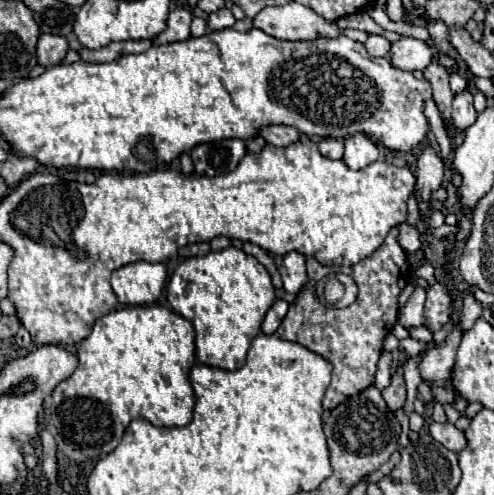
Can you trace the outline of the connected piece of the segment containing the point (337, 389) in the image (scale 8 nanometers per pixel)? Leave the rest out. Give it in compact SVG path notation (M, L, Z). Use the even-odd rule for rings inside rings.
M392 229L384 239L384 243L372 255L368 255L366 259L362 259L352 267L326 267L312 257L306 259L310 283L298 293L298 299L290 305L276 335L288 341L296 341L308 347L310 351L332 361L334 371L332 371L332 383L324 395L324 409L334 409L336 405L344 403L348 397L358 395L360 391L364 391L374 383L382 341L396 323L398 295L404 289L410 275L410 263L406 259L406 253L398 245L396 237L398 237L398 229ZM334 271L342 271L350 275L358 285L358 297L346 309L326 307L314 295L314 281L320 281L324 275Z

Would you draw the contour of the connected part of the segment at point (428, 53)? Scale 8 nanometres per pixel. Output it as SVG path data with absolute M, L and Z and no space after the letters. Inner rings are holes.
M400 37L396 43L392 43L392 65L404 71L416 71L416 69L426 69L434 57L434 49L414 37Z

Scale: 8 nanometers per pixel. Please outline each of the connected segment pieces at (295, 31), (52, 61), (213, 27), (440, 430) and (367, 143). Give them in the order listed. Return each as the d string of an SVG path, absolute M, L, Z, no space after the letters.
M286 3L264 7L254 19L254 27L262 29L264 33L286 39L286 41L308 41L316 37L336 37L340 29L336 23L330 23L310 11L300 3Z
M40 35L38 39L38 63L44 67L52 67L64 59L68 51L68 41L60 35Z
M220 9L220 11L214 11L208 15L208 21L206 21L206 27L208 31L218 31L218 29L228 29L234 25L234 15L230 9Z
M432 423L430 425L430 435L436 441L440 441L446 449L456 451L456 453L462 451L468 445L464 433L460 429L456 429L452 423Z
M356 133L344 141L344 157L342 161L350 169L362 169L378 159L378 147L364 135Z

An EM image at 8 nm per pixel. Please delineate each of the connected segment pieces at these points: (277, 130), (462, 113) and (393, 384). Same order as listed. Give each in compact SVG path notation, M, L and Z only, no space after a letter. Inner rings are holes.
M270 125L270 127L262 129L260 135L276 147L288 147L290 143L296 143L300 139L300 131L294 127L288 127L288 125Z
M464 89L462 93L454 95L454 103L452 103L452 123L458 129L468 129L472 123L476 121L476 109L472 105L472 93L468 89Z
M398 365L396 371L392 373L392 381L382 391L382 395L384 395L384 399L386 399L386 403L392 411L396 411L404 405L404 401L406 401L406 383L404 383L404 367L402 365Z

